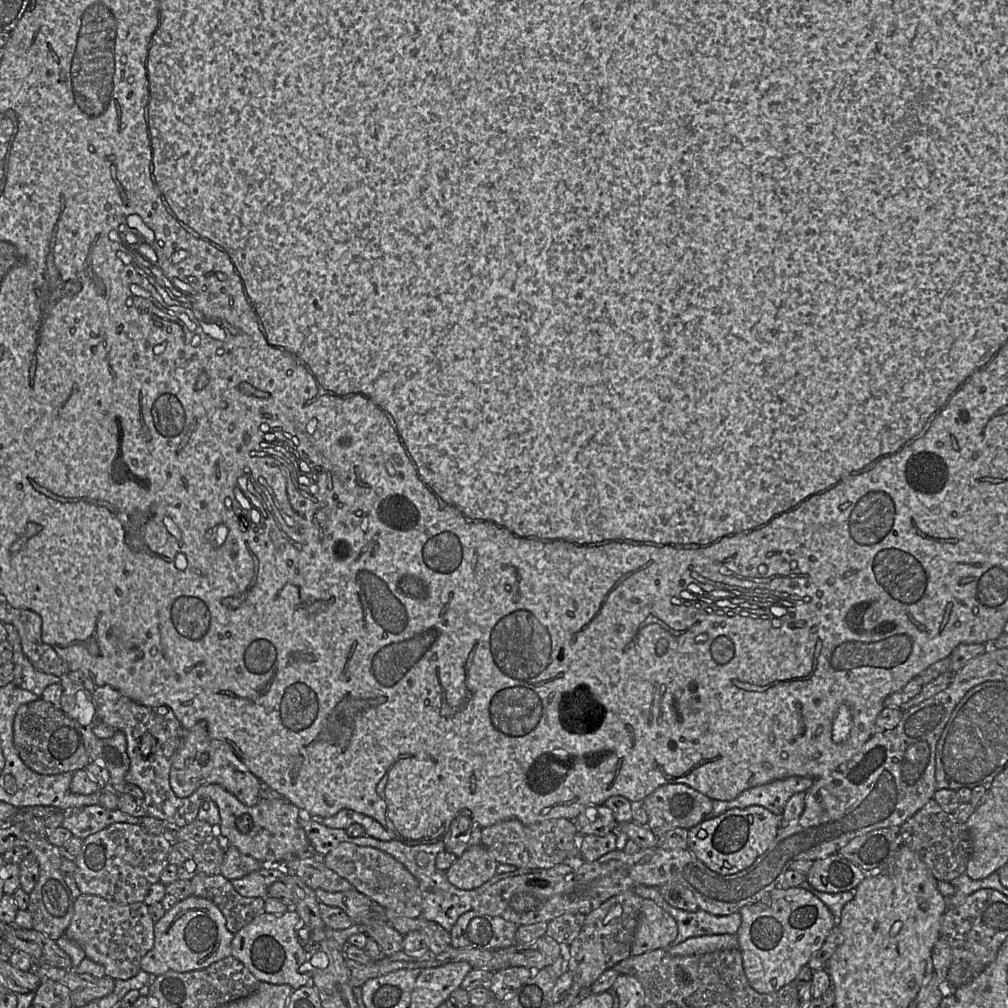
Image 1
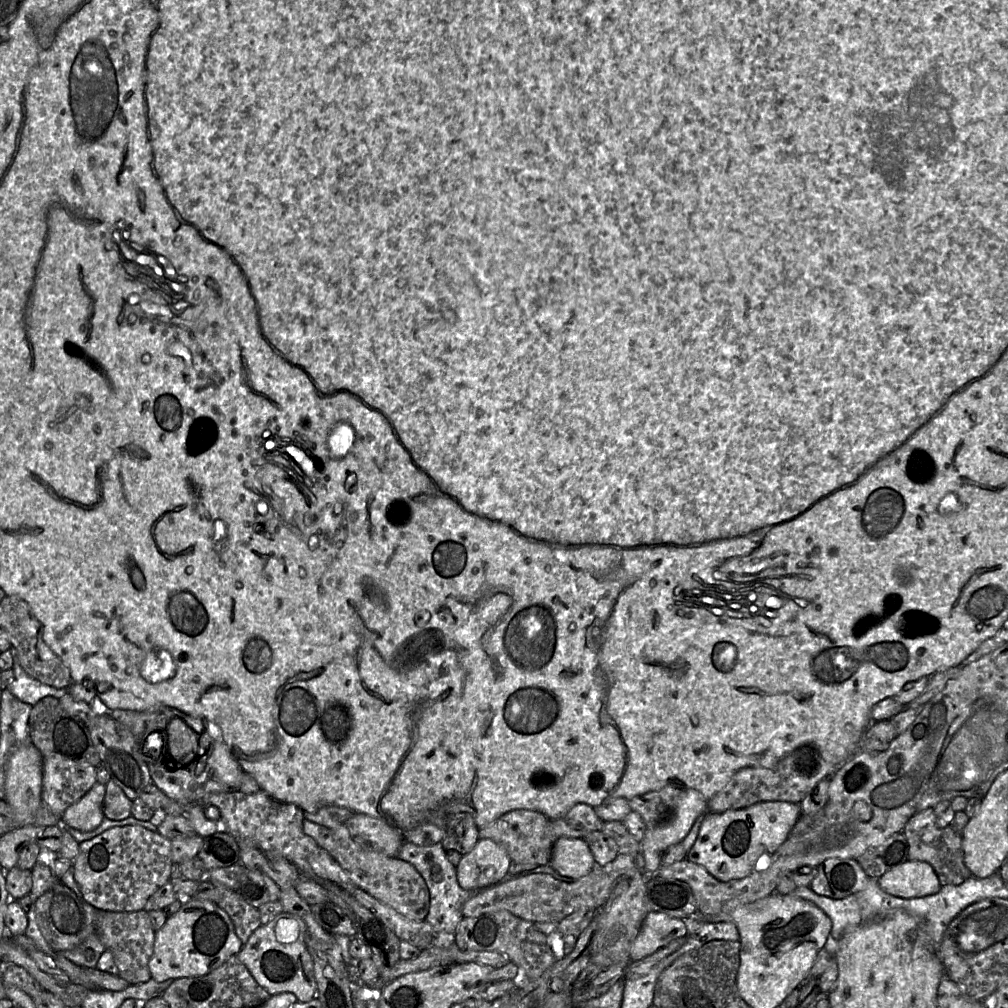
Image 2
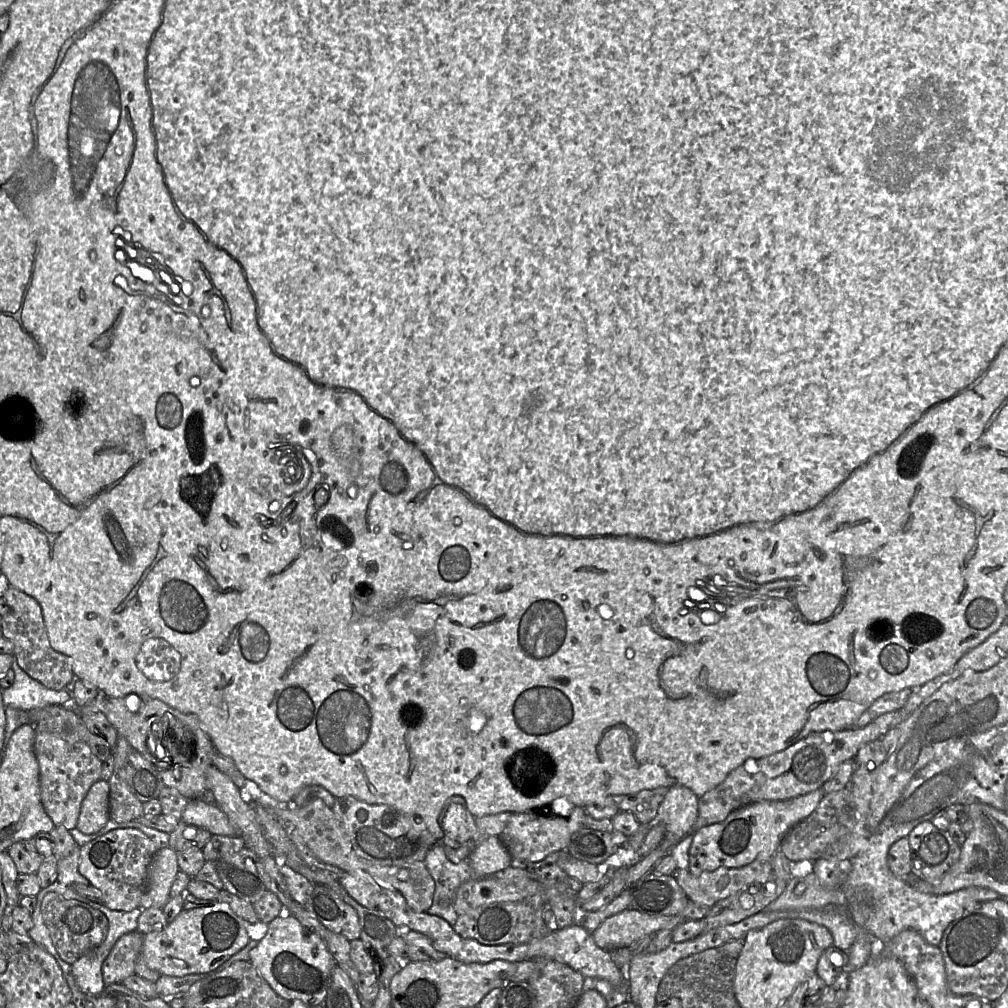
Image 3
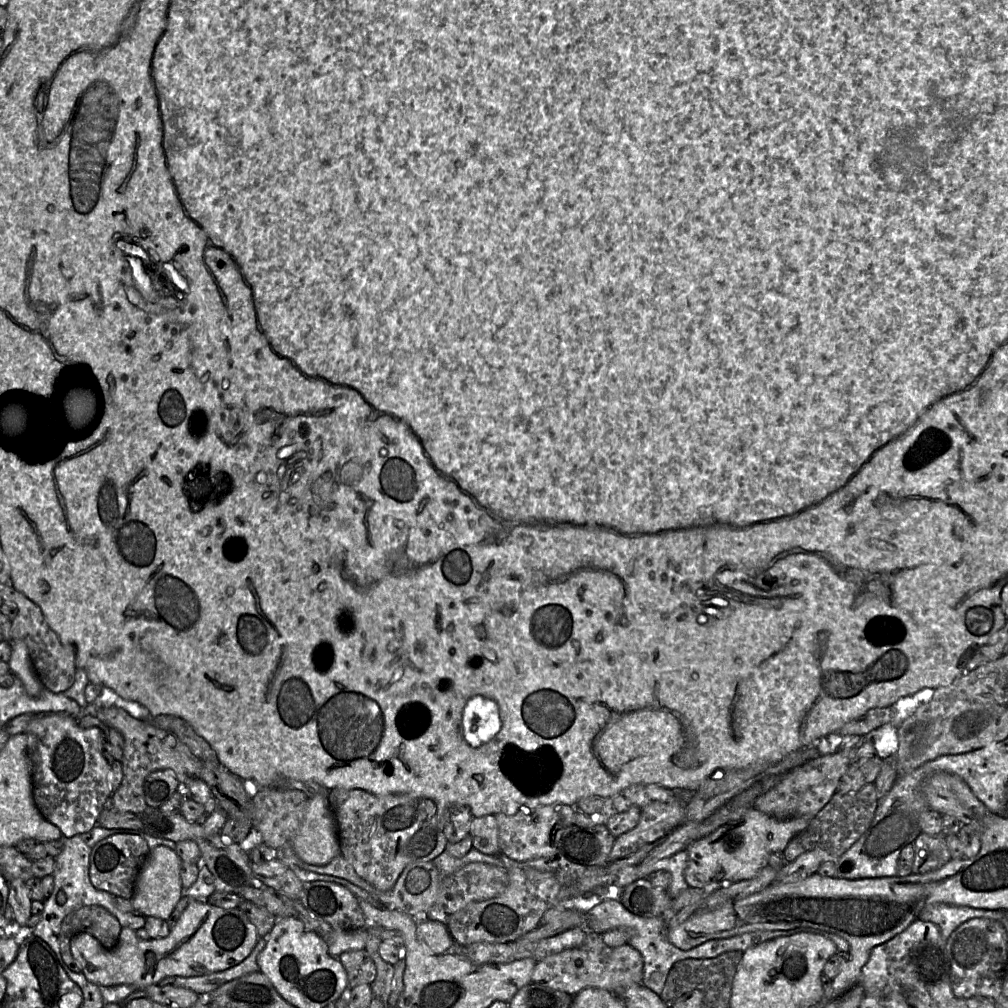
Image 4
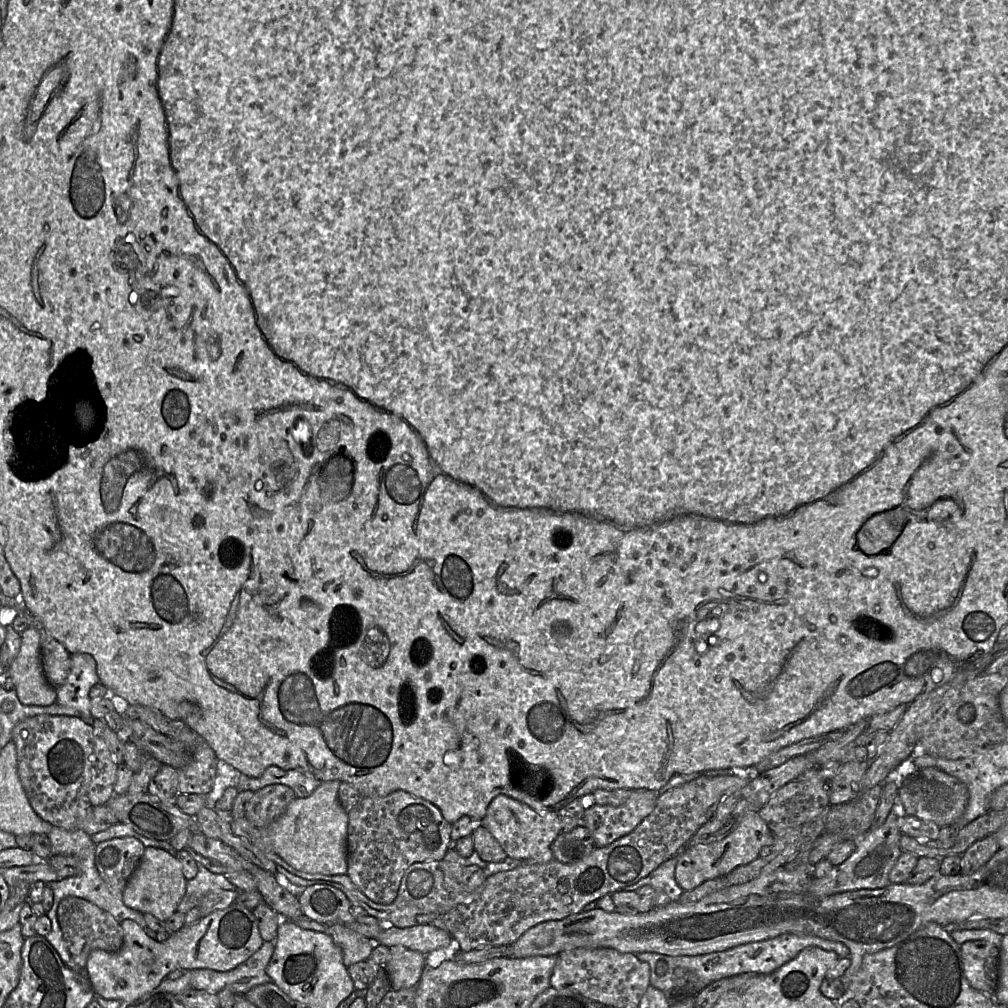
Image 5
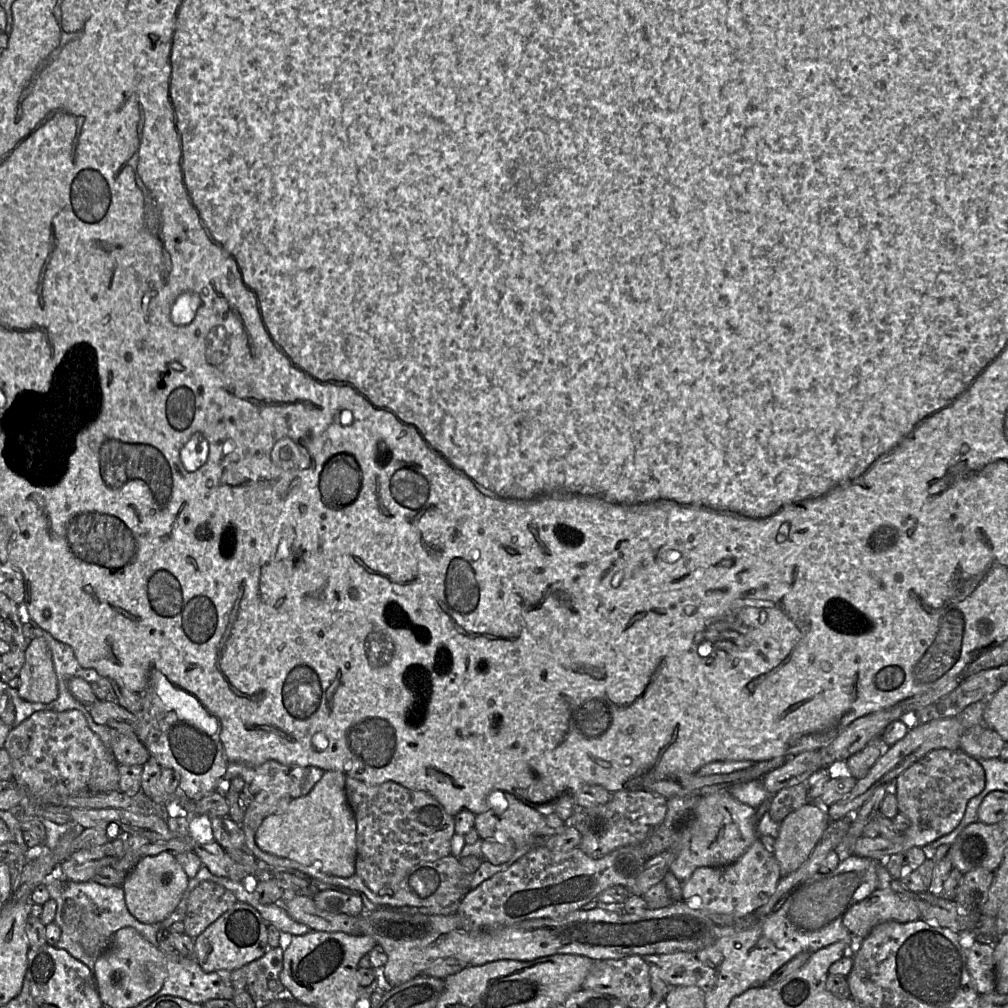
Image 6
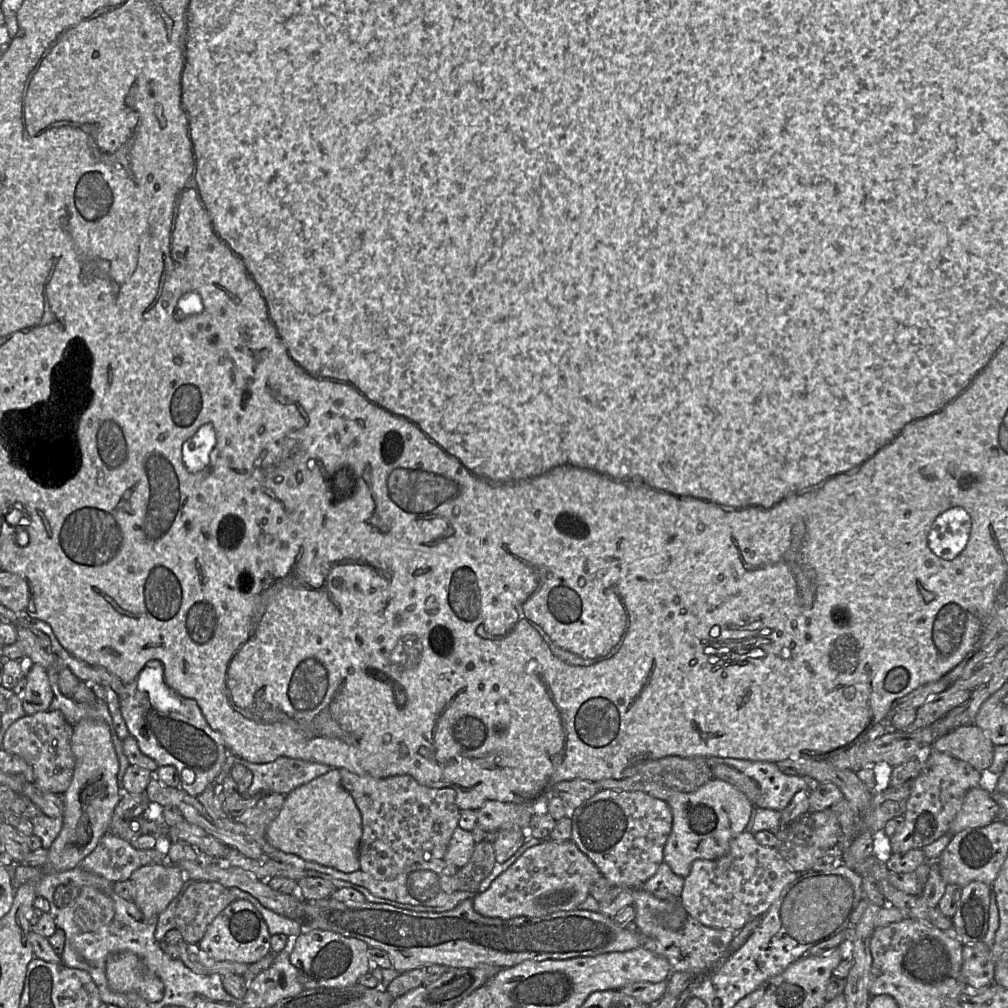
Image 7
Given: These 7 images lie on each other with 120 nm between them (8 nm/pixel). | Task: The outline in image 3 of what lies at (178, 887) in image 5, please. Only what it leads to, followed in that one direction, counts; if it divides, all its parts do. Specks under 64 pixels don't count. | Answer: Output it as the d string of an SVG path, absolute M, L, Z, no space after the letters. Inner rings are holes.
M161 848L155 854L149 869L149 880L140 908L163 908L170 900L170 888L180 871L177 852L172 848Z

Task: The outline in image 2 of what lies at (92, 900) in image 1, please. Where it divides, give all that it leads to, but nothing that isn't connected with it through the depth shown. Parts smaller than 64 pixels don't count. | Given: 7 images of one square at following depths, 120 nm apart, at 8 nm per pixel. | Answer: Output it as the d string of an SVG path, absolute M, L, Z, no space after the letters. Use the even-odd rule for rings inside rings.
M99 910L95 919L95 933L104 944L106 950L113 954L118 968L118 976L130 985L149 981L152 976L149 970L149 960L154 951L155 931L148 912L114 912Z

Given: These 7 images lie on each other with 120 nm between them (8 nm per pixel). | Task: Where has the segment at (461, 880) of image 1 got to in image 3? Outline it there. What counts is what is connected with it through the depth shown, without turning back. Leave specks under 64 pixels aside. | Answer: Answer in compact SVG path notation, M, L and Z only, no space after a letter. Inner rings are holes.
M489 836L472 844L469 863L478 878L510 866L512 857L499 836Z

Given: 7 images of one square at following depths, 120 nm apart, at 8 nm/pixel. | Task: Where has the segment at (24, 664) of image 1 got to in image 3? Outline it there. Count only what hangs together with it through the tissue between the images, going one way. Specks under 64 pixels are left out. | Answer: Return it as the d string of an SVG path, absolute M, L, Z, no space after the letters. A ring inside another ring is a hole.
M15 656L11 668L14 671L14 682L2 691L5 707L29 711L48 705L72 706L74 704L72 695L66 689L52 690L32 679L19 666Z

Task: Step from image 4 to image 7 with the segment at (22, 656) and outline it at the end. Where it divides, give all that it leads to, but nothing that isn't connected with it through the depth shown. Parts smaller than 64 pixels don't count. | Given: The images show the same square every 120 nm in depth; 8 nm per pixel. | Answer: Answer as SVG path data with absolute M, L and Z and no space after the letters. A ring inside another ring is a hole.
M29 663L25 680L25 690L19 697L26 715L47 711L53 698L47 669L39 664Z

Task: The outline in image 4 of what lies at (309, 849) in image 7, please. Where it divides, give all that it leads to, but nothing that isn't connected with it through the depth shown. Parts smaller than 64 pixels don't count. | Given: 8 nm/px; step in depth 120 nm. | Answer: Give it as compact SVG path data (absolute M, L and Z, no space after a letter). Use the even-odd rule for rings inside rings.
M327 793L309 799L304 819L293 838L297 856L311 865L325 865L341 855L338 832Z

